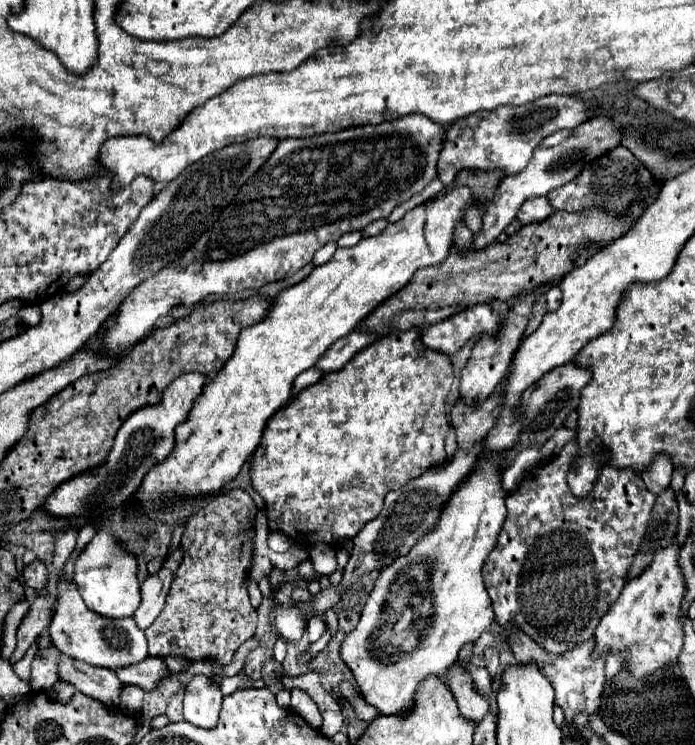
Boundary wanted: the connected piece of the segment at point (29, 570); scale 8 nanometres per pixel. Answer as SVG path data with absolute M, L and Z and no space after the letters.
M34 561L26 565L24 569L24 583L32 585L36 589L42 589L46 585L46 567L40 561Z

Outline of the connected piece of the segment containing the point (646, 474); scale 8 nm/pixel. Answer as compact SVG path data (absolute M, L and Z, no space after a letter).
M656 453L654 459L652 459L652 463L648 465L648 469L644 469L640 473L640 477L646 483L646 487L654 495L658 495L658 493L662 493L670 485L672 471L674 471L672 459L668 455L664 455L664 453Z

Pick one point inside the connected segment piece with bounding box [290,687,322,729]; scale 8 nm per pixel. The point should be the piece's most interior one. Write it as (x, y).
(300, 703)

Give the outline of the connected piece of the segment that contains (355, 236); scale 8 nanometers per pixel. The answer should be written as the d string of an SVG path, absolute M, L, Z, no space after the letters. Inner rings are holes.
M352 231L343 234L337 241L339 247L351 247L356 245L362 239L363 235L361 231Z

